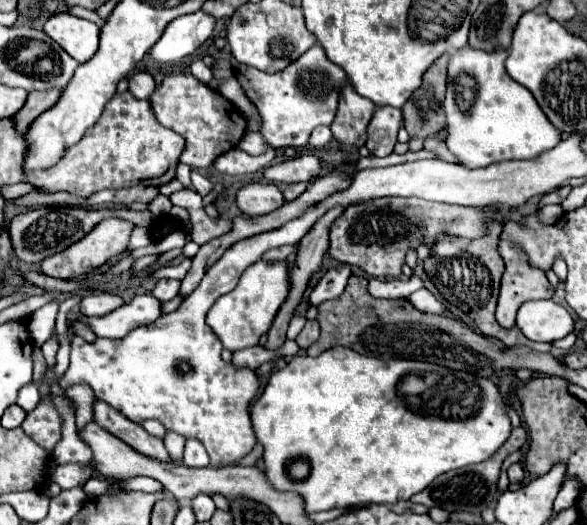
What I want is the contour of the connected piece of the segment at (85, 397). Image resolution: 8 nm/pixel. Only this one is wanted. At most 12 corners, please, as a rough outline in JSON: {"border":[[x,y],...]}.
{"border":[[71,386],[65,396],[75,404],[77,430],[93,420],[95,392]]}

